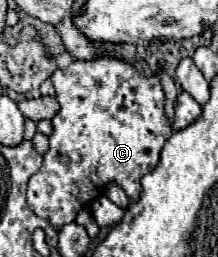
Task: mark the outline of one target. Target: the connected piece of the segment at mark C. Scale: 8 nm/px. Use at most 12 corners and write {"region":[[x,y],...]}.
{"region":[[113,58],[51,80],[61,110],[27,202],[55,228],[109,182],[129,200],[173,134],[159,78]]}

